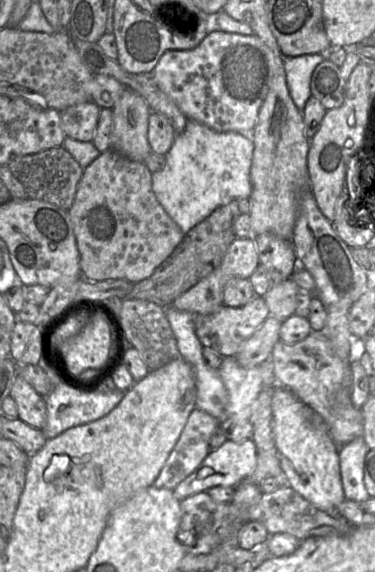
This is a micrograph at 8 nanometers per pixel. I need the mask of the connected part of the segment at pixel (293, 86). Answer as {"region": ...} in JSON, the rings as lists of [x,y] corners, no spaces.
{"region":[[[331,46],[320,54],[283,57],[287,87],[294,104],[300,111],[303,111],[311,96],[311,76],[314,69],[324,59],[328,59],[335,48],[340,47]]]}

